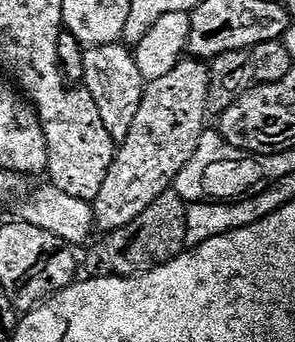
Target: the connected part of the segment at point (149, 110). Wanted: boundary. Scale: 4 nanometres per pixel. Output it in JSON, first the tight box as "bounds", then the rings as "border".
{"bounds":[91,56,209,231],"border":[[[192,56],[178,62],[167,76],[159,76],[159,80],[142,89],[141,103],[123,134],[125,143],[116,151],[103,188],[99,188],[99,196],[91,204],[98,231],[118,230],[131,224],[143,208],[174,185],[174,178],[196,150],[203,133],[201,125],[207,119],[208,104],[209,66]]]}

